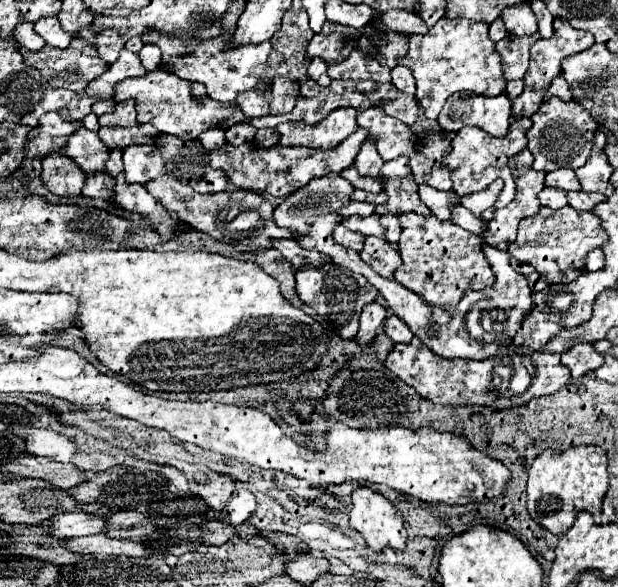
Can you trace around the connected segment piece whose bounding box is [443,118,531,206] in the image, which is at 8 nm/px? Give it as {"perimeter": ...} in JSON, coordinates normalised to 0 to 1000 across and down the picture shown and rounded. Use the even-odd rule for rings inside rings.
{"perimeter":[[[843,201],[843,204],[827,211],[817,235],[798,235],[798,232],[785,228],[778,218],[765,218],[765,215],[752,215],[749,221],[743,221],[736,228],[736,235],[730,239],[730,259],[727,259],[727,266],[720,266],[720,276],[717,276],[717,283],[727,286],[727,293],[730,293],[733,324],[743,334],[756,334],[756,330],[785,324],[798,307],[811,303],[817,310],[817,317],[814,317],[814,324],[811,324],[811,330],[804,337],[804,351],[814,351],[814,348],[820,351],[833,334],[833,307],[830,307],[827,293],[824,293],[820,273],[853,249],[850,225],[856,218],[859,218],[859,201]]]}

